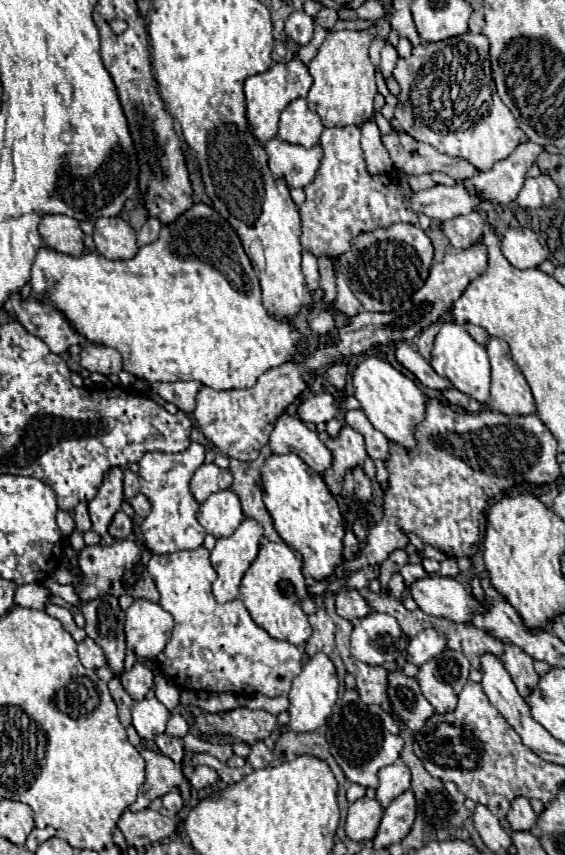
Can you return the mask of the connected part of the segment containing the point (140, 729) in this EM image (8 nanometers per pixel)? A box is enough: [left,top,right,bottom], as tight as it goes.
[133,698,169,740]

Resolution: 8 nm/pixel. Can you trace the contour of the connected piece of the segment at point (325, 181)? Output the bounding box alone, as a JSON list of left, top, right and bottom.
[299,126,417,258]

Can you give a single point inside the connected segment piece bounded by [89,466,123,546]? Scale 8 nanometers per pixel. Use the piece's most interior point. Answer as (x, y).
(108, 500)

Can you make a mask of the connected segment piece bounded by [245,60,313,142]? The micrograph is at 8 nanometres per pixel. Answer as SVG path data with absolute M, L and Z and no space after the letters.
M291 60L291 62L279 62L273 64L267 72L255 74L245 80L245 100L247 100L247 118L251 122L251 128L259 142L267 142L277 136L277 120L285 106L293 102L295 98L305 98L309 88L313 84L313 78L307 70L307 66L301 60Z

